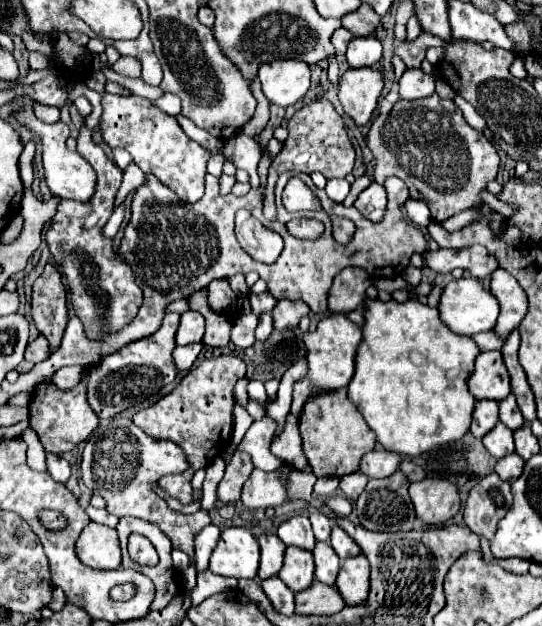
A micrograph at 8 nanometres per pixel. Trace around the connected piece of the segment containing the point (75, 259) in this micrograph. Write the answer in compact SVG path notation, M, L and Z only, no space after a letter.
M82 127L78 135L78 147L76 151L92 165L92 169L98 175L96 191L90 201L78 203L78 201L66 201L62 199L58 205L58 211L46 231L46 241L52 257L56 259L58 267L68 279L70 287L70 299L76 317L84 321L84 329L88 337L100 339L104 331L116 333L124 325L128 325L140 305L142 305L142 289L134 281L132 267L122 261L118 251L114 249L112 237L104 237L102 229L108 223L112 211L114 211L114 197L118 193L118 187L122 183L122 169L118 169L92 141L92 131Z

